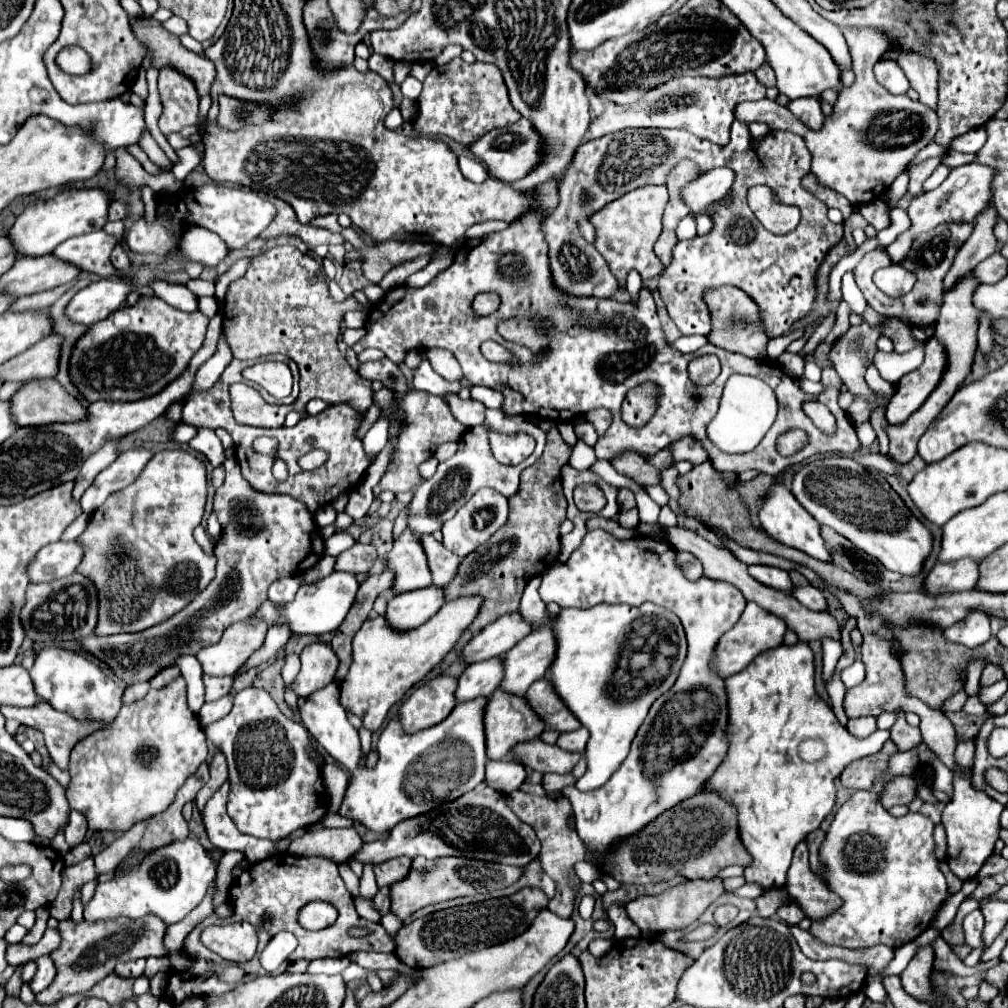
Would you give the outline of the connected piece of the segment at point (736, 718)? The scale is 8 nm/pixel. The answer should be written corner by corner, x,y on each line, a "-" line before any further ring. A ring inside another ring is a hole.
799,641
793,647
781,645
773,651
767,651
765,655
759,655
745,671
731,675
725,681
729,709
725,741
729,749
721,765
715,769
715,773
705,781
703,791
715,791
717,795
721,795
721,799
725,799
737,809
737,831
745,849
753,857
751,865
745,867
743,875
747,883
757,883
763,889
785,885
793,849
799,841
803,841
809,835
809,831
815,831
819,823
831,813
831,807
835,803
833,781
841,775
841,771
851,761
877,753
889,739
887,729
879,729
877,733
869,735
869,739
853,739
835,717
829,703
819,699
813,685
813,675
813,651
807,643
-
803,739
821,739
825,743
827,753
821,763
805,763
799,757
797,745

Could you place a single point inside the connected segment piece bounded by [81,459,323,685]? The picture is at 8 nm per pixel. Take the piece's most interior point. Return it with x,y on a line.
267,537

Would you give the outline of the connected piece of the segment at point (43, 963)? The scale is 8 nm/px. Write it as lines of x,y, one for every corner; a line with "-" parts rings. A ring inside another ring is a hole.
49,955
39,957
39,959
37,959
37,971
35,971
33,979
29,981
31,991
33,991
35,995
41,993
41,991
53,981
53,975
55,975
55,967
53,967
53,961
49,959

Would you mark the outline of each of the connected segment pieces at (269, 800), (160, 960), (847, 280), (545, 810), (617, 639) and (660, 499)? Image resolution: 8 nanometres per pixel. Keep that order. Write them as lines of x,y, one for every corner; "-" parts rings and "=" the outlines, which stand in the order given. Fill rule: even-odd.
247,687
235,695
235,705
231,713
215,723
203,727
205,737
227,757
229,765
229,817
233,817
235,825
241,833
261,837
261,839
285,839
291,831
309,827
327,813
329,795
323,787
321,771
315,761
311,761
305,753
305,747
311,743
307,729
301,723
285,717
269,691
=
149,957
146,959
144,975
152,978
159,972
167,972
171,969
169,957
=
847,271
847,273
843,275
843,299
851,305
851,309
853,309
855,313
863,315
867,303
865,303
865,297
861,295
861,289
859,289
857,283
855,283
853,271
=
511,791
507,795
507,805
509,809
513,809
513,813
527,825
531,825
541,841
541,865
545,869
547,875
551,875
551,879
555,879
557,883
557,893
555,897
549,901
549,909
567,919
573,913
575,907
575,887
579,883
579,879
573,873
573,865
577,861
585,861
585,845
581,843
581,839
577,839
577,833
573,829
569,829
567,825
567,815
571,811
571,803
565,797
559,799
551,799
551,797
537,797
537,795
529,795
525,791
=
541,575
529,579
521,605
519,605
519,613
533,627
533,631
537,631
543,623
553,629
557,649
555,649
555,659
547,671
547,679
551,681
555,693
561,697
565,707
569,707
569,711
573,711
573,715
581,721
581,725
585,729
589,729
589,733
591,733
587,747
585,747
587,771
575,783
575,787
579,791
587,793
587,791
595,791
595,789
603,787
609,781
609,777
619,769
619,765
625,761
633,735
641,727
649,707
653,705
653,701
657,697
661,697
665,691
669,691
673,687
673,683
679,675
679,669
685,661
685,655
687,655
687,639
685,639
685,633
683,633
683,627
681,627
681,621
677,619
677,615
673,615
671,611
657,607
653,603
643,603
639,607
605,605
605,603
595,605
591,609
569,607
569,609
559,609
559,613
553,617
537,593
539,583
541,583
-
643,615
667,617
677,627
679,651
671,663
671,675
659,687
653,687
645,693
635,695
631,691
621,691
621,687
617,683
613,683
611,677
617,667
617,659
621,655
627,627
=
649,485
649,487
645,487
645,491
647,491
647,495
649,495
655,503
659,503
661,507
663,507
663,505
667,505
669,497
667,497
667,493
665,493
659,485

